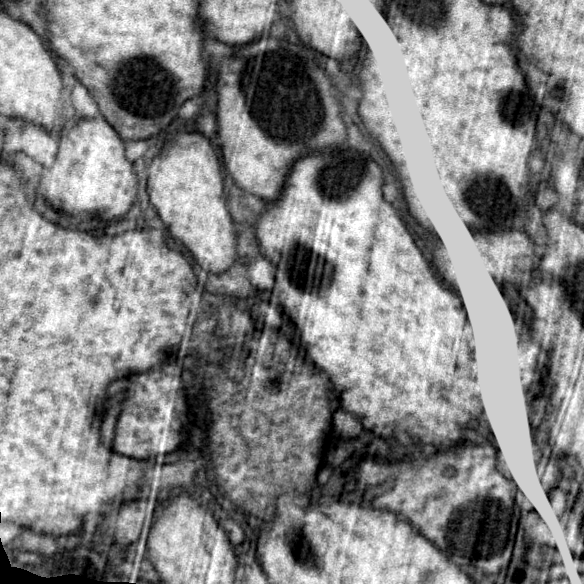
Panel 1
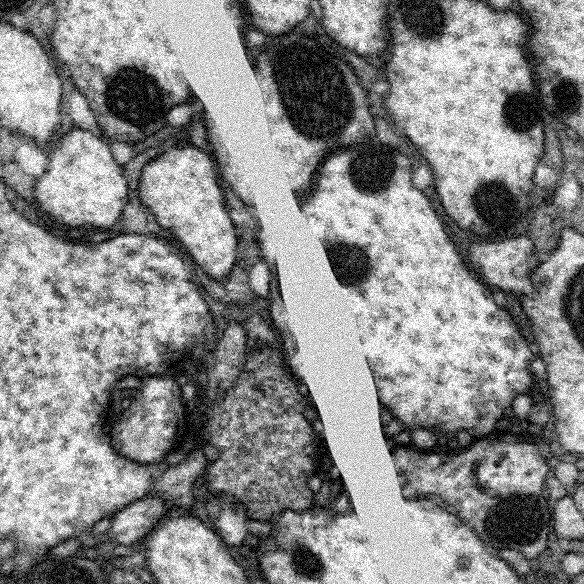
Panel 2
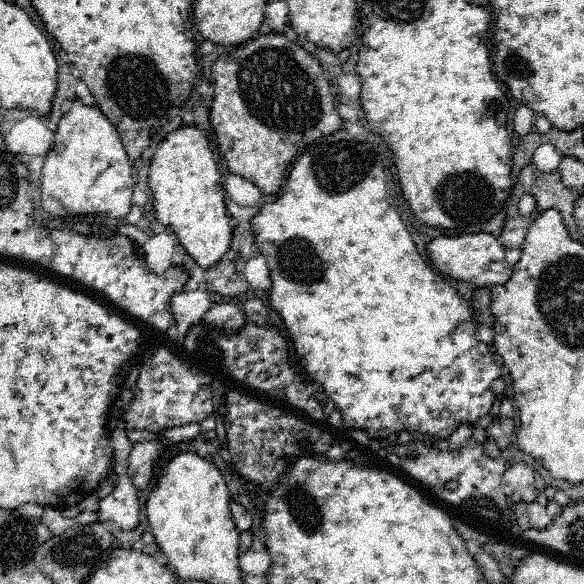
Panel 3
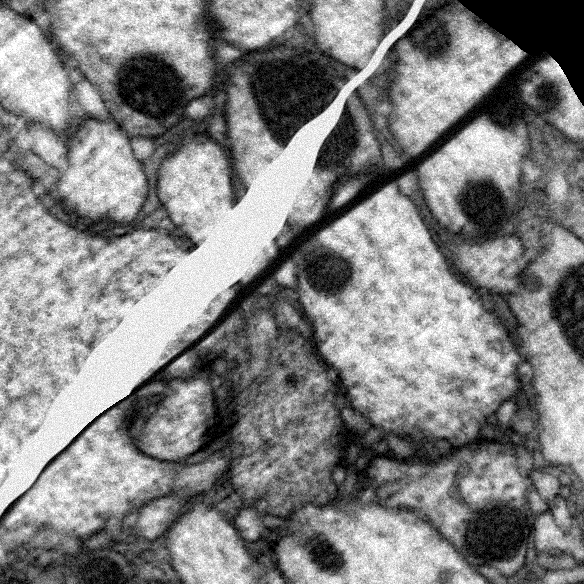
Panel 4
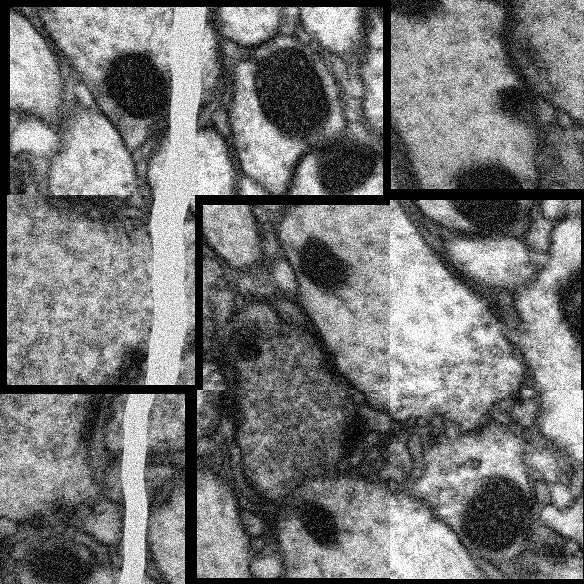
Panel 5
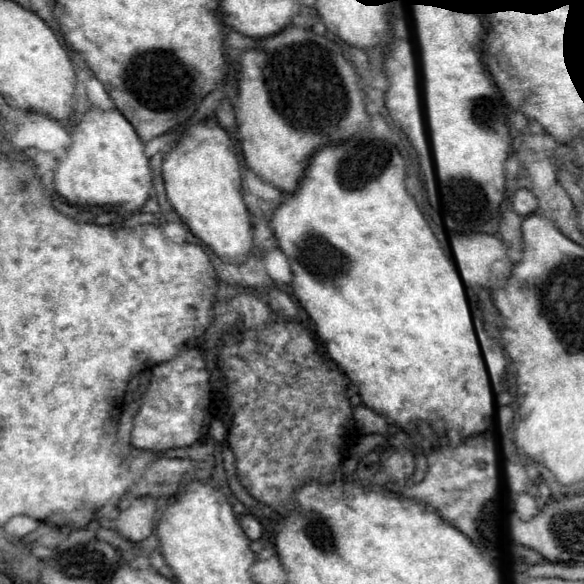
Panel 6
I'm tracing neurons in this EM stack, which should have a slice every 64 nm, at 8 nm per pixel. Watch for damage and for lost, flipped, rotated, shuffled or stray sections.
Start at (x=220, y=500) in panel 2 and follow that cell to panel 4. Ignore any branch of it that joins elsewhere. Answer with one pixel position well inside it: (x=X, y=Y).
(x=246, y=521)

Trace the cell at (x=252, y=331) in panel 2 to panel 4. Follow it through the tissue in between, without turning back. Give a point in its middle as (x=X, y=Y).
(x=288, y=319)

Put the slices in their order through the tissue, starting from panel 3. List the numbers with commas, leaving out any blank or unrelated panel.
3, 5, 6, 1, 4, 2

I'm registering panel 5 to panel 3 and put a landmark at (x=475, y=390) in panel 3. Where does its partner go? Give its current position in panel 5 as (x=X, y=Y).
(x=492, y=384)

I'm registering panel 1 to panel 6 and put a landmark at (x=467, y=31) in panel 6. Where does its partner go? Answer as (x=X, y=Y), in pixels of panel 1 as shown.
(x=497, y=24)

